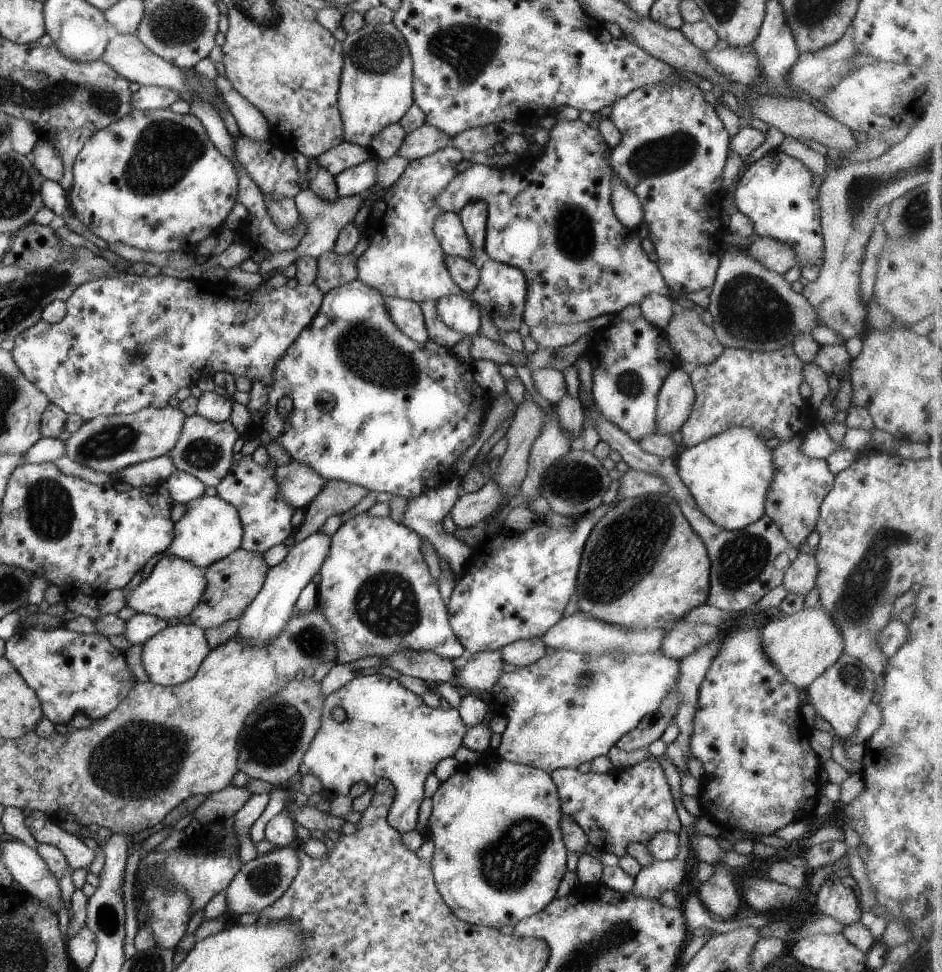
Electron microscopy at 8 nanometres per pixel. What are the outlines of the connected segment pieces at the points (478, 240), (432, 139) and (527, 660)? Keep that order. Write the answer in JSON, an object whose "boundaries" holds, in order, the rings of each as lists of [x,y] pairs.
{"boundaries":[[[[482,200],[469,201],[457,213],[465,234],[474,248],[474,256],[469,260],[479,263],[483,258],[482,253],[487,216],[486,204]]],[[[423,124],[415,130],[406,133],[402,144],[397,148],[396,154],[408,161],[421,158],[422,156],[439,150],[449,144],[451,137],[436,128]]],[[[535,637],[519,639],[498,649],[503,662],[516,667],[524,667],[533,664],[545,655],[545,646],[542,637]]]]}

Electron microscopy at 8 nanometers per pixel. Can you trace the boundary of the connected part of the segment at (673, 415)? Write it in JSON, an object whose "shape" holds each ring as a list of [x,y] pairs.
{"shape":[[[680,367],[673,369],[657,391],[655,430],[660,435],[671,435],[687,420],[694,401],[690,376]]]}

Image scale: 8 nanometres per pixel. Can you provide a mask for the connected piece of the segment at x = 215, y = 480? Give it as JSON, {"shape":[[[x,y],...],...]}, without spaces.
{"shape":[[[195,414],[184,418],[179,438],[167,455],[172,458],[176,473],[189,474],[206,487],[215,488],[227,474],[233,454],[231,447],[238,437],[229,419],[213,422]]]}

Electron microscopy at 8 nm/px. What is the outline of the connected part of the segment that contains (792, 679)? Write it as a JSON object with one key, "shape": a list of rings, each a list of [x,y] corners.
{"shape":[[[819,601],[813,608],[802,608],[792,615],[784,615],[781,619],[768,620],[760,630],[759,640],[770,663],[800,693],[804,693],[811,681],[839,658],[843,646],[836,624],[820,607]]]}

